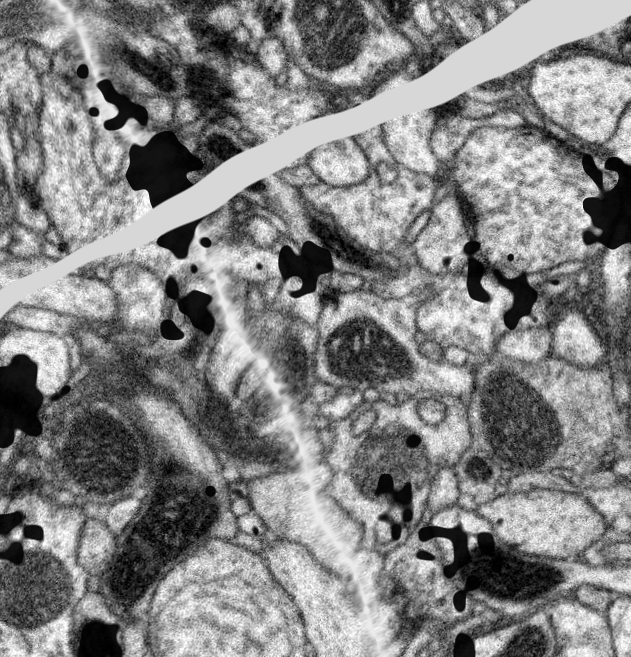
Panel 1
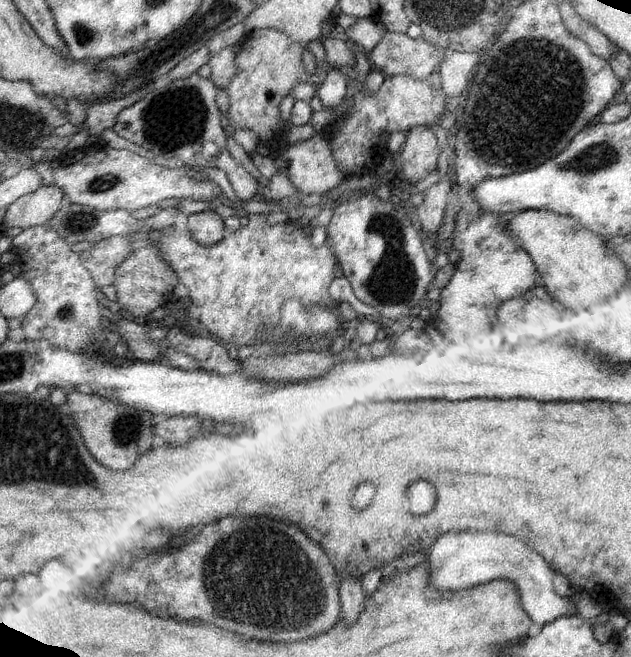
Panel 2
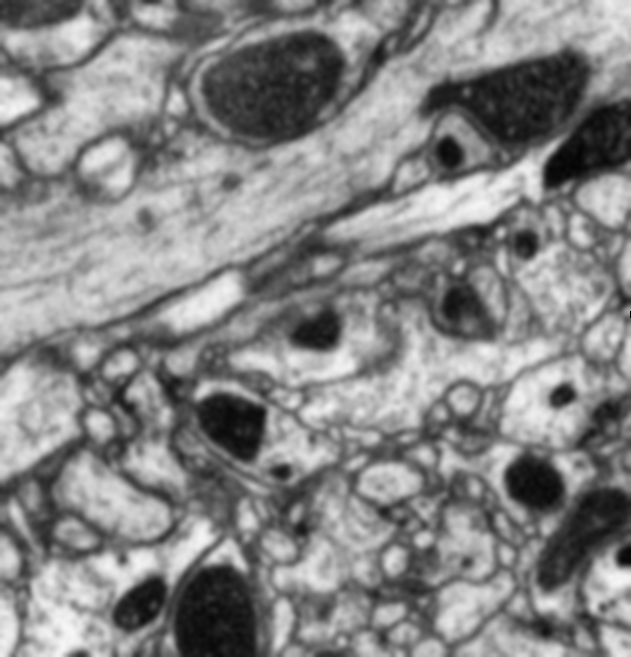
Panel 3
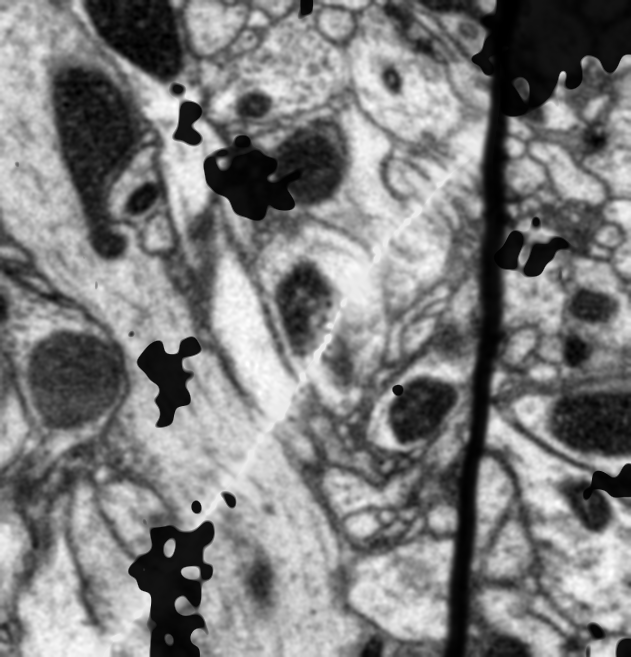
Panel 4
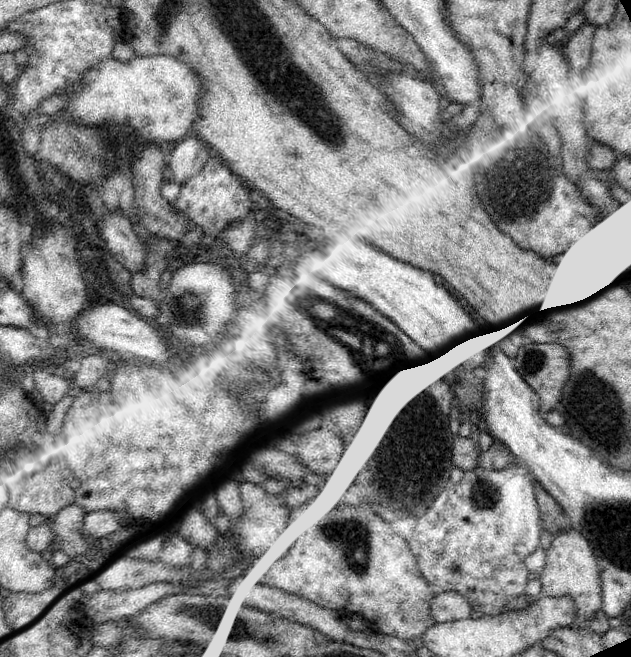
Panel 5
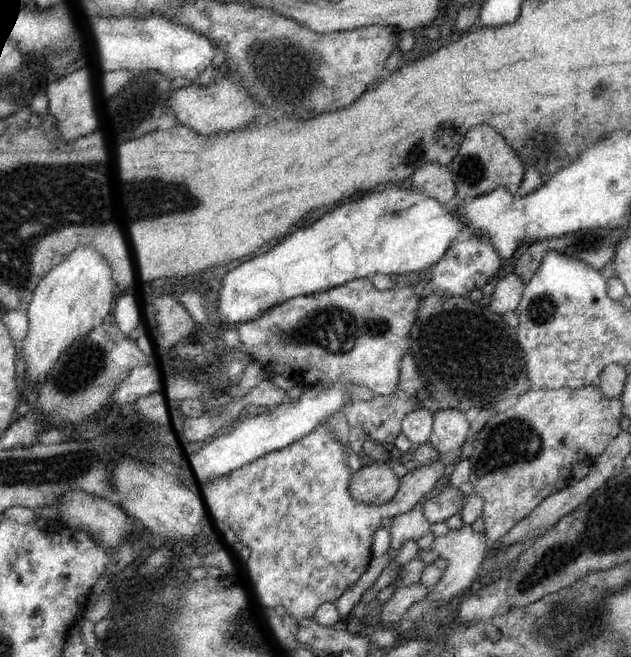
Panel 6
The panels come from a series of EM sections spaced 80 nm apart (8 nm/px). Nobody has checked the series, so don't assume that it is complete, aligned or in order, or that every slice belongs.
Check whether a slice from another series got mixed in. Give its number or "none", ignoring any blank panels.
1

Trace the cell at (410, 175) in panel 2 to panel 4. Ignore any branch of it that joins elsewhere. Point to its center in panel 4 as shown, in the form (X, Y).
(522, 343)

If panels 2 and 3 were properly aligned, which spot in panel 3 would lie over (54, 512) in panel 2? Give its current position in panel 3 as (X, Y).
(477, 50)

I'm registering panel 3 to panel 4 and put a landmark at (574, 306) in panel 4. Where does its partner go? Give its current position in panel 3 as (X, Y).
(318, 600)

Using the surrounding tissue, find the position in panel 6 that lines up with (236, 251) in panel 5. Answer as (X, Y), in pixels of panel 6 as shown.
(196, 333)

